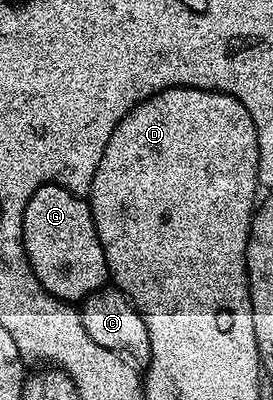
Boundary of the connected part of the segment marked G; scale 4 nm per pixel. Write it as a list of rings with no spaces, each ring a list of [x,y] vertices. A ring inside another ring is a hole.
[[[41,186],[31,196],[27,211],[27,253],[39,284],[63,302],[80,303],[102,289],[109,278],[109,265],[88,201],[62,186]]]

